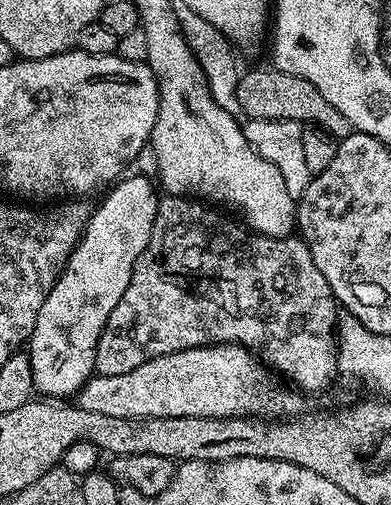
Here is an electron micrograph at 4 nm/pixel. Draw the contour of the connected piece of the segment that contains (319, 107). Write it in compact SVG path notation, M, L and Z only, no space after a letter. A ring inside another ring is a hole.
M275 68L268 70L247 70L240 75L238 84L238 104L242 104L244 118L257 118L258 120L294 120L307 124L312 128L319 128L339 140L353 133L354 127L310 80L302 80L302 76L287 74Z

